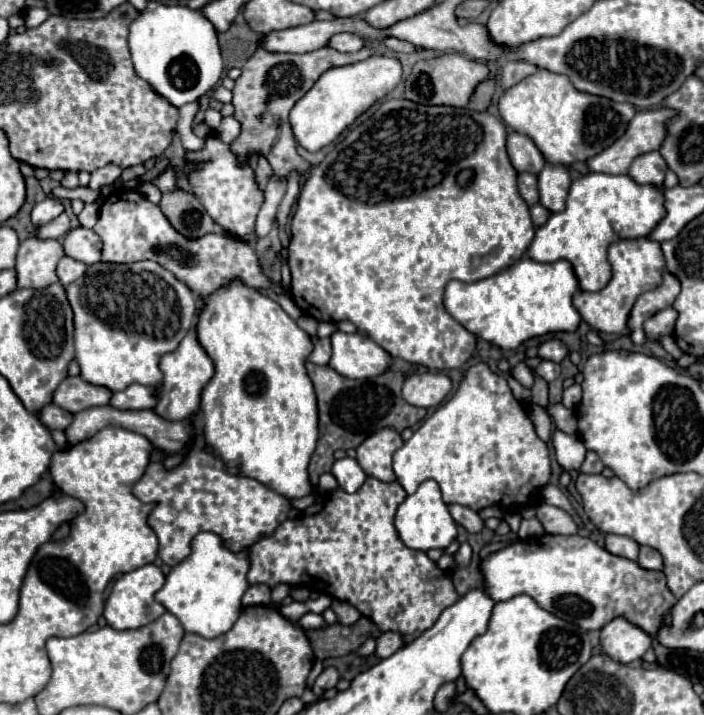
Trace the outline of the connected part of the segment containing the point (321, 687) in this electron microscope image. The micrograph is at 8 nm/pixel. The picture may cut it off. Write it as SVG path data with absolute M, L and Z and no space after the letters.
M326 667L326 669L324 669L320 675L318 675L318 679L314 681L312 691L314 691L316 695L322 695L326 689L334 687L334 685L338 683L338 679L340 679L340 675L338 675L336 667Z

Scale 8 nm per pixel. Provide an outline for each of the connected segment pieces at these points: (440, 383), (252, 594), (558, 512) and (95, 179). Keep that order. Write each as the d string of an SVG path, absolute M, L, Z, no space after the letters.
M446 373L410 375L404 381L402 397L414 407L436 407L452 391L452 379Z
M252 585L242 597L242 605L268 605L270 603L270 589L266 585Z
M540 503L536 517L540 519L546 533L552 533L552 535L574 535L574 533L578 533L578 525L574 523L572 515L560 507Z
M116 165L100 167L100 169L96 169L96 171L90 173L90 183L88 183L88 187L90 187L90 189L100 189L100 187L104 187L104 185L112 185L112 183L120 177L120 173L122 173L122 169L116 167Z

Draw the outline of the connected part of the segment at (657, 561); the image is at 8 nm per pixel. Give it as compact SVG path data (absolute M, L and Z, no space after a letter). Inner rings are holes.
M640 547L640 557L638 557L638 565L642 569L648 569L648 571L662 571L664 569L664 561L662 561L662 555L652 549L652 547Z

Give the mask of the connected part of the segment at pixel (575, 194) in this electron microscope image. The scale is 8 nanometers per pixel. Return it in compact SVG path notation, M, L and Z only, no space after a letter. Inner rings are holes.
M588 173L576 179L570 185L570 193L566 199L566 209L560 213L552 213L550 219L536 229L536 235L528 247L528 257L534 261L558 261L566 259L572 263L574 273L578 277L582 291L600 291L612 277L612 267L608 265L608 247L622 239L646 237L656 223L664 217L664 195L654 185L636 185L628 175L606 175L606 173Z

